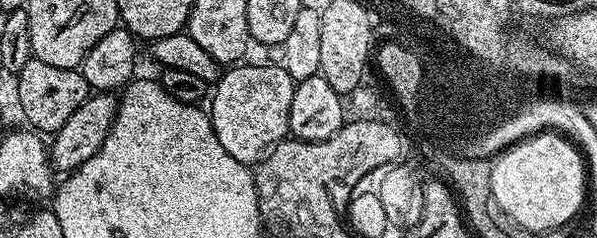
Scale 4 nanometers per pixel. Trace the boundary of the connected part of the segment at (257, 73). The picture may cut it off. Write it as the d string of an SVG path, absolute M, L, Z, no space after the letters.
M276 64L276 66L244 65L233 65L231 68L225 69L216 78L214 82L216 91L213 94L211 91L210 94L210 102L212 98L210 117L214 124L214 136L218 136L218 140L222 143L222 148L226 148L226 152L230 152L230 156L234 156L234 160L245 164L256 164L263 159L264 155L272 147L289 137L290 103L294 100L297 82L292 79L290 72L286 72L283 65L280 64Z

